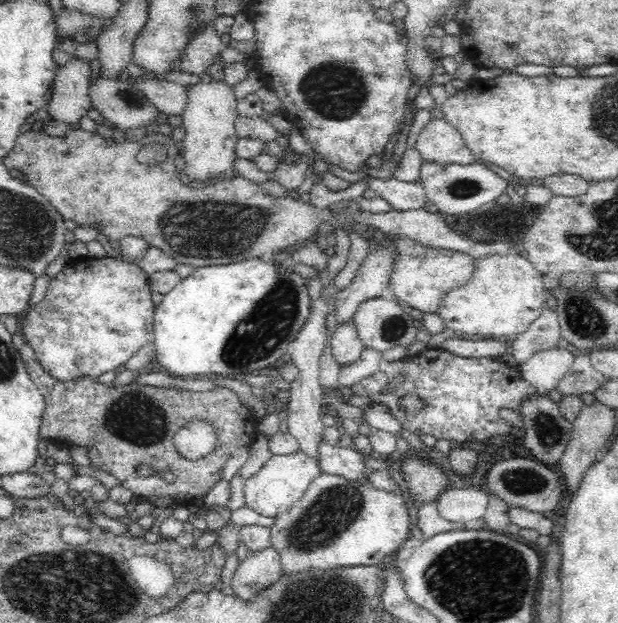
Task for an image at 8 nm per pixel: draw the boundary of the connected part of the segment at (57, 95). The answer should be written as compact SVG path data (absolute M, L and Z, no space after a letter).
M73 56L57 70L53 92L45 106L52 120L78 127L79 120L91 110L89 88L93 76L89 64L89 61L81 61Z

